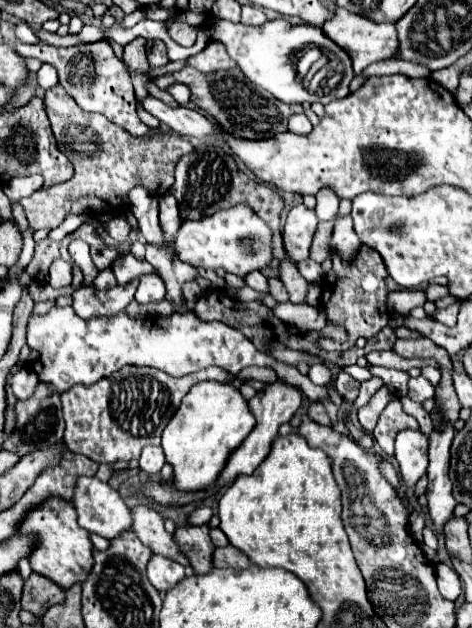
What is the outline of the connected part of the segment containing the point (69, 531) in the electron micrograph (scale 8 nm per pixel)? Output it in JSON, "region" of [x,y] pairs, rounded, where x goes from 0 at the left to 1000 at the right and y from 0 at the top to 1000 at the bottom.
{"region":[[[102,795],[97,801],[89,801],[89,807],[72,811],[64,823],[47,830],[38,849],[81,852],[81,871],[72,874],[72,884],[64,884],[64,900],[72,912],[97,916],[136,941],[144,941],[161,928],[182,925],[199,900],[199,887],[195,887],[199,868],[191,861],[191,849],[165,836],[165,820],[153,804],[127,795]]]}

